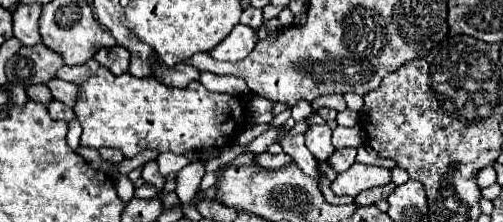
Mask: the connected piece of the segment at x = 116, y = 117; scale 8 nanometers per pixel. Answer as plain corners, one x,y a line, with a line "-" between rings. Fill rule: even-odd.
100,67
94,75
90,75
90,79
84,85
80,85
78,99
72,109
76,113
76,119
82,125
82,137
80,137
82,147
92,147
92,149
114,147
114,149
120,149
126,159
132,159
142,149
156,149
160,153
170,151
170,153
182,155
186,151
224,147
236,133
234,123
236,127
240,127
246,121
244,105
238,97
226,95
226,93
212,93
200,81
190,83
186,89
176,89
176,87
168,87
160,83
154,77
136,79
130,73
116,77
106,67

